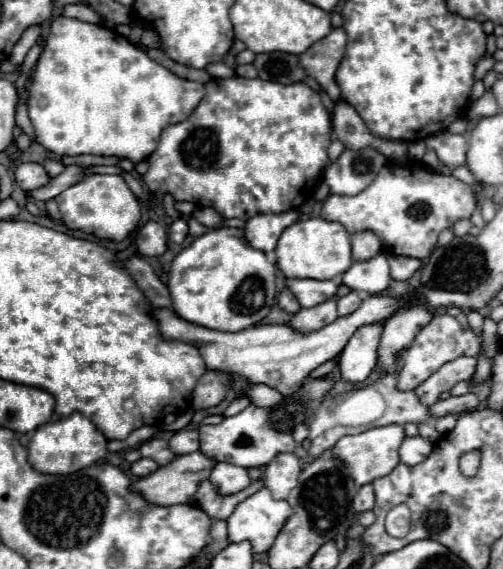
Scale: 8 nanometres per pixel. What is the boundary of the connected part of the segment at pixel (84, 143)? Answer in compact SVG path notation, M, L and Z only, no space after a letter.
M57 17L53 23L51 23L51 29L49 29L49 35L45 39L45 49L33 69L33 85L31 85L31 93L29 93L29 119L31 119L31 125L33 125L33 133L35 133L35 141L39 145L43 145L45 149L49 149L51 153L55 155L83 155L83 153L91 153L91 155L117 155L117 157L123 157L123 159L131 159L135 163L139 161L145 161L155 149L157 149L157 143L159 143L159 135L161 131L171 125L171 123L179 123L179 121L185 121L195 105L199 105L199 101L203 99L203 93L205 93L205 87L203 83L195 83L195 81L187 81L187 79L181 79L177 75L173 75L169 69L165 69L163 65L159 65L157 61L149 59L149 55L129 43L123 35L115 33L113 29L109 27L103 27L103 25L91 25L91 23L85 23L85 21L79 21L79 19L69 19L69 17Z

